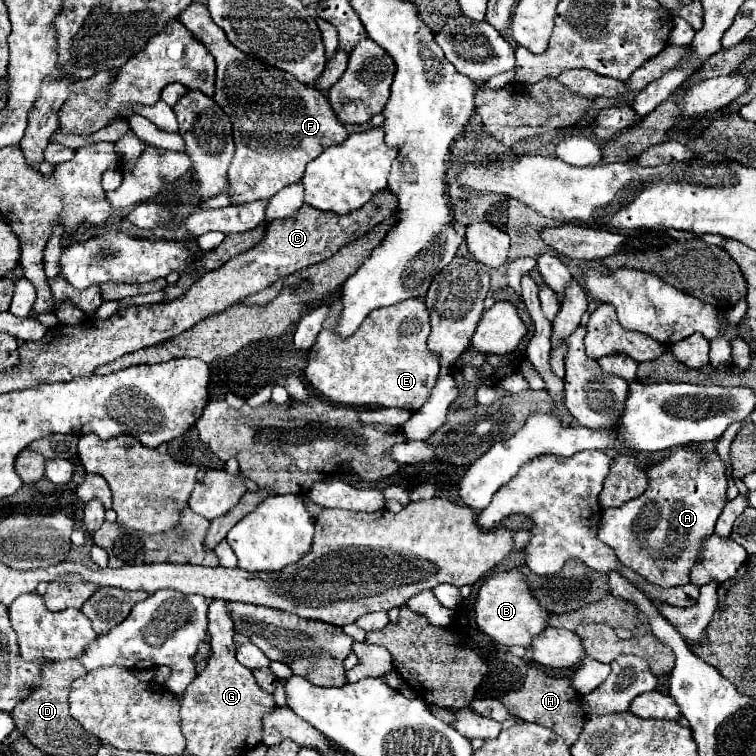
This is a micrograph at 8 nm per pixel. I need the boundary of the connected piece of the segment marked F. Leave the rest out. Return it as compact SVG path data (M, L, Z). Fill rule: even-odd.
M192 4L178 18L216 58L216 104L230 116L236 154L228 168L230 202L270 200L284 186L302 180L304 168L328 146L348 138L346 128L336 120L328 98L312 86L298 82L292 74L268 66L234 48L222 28L212 24L204 4Z

